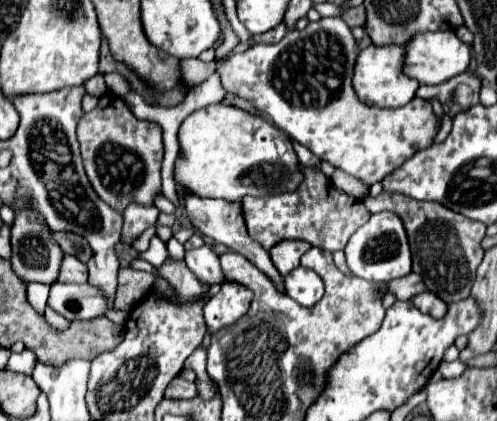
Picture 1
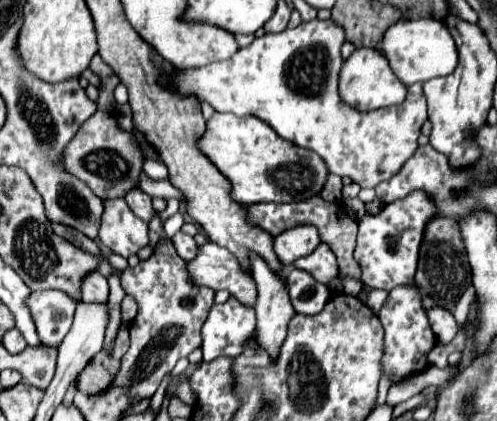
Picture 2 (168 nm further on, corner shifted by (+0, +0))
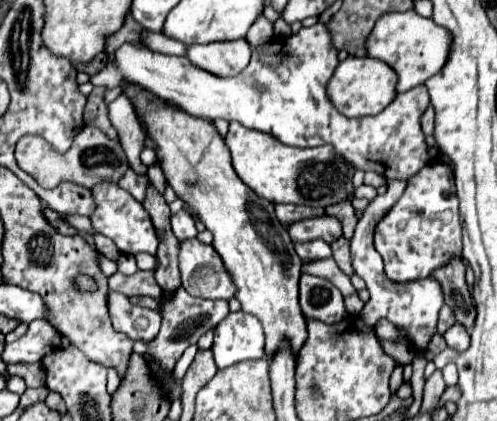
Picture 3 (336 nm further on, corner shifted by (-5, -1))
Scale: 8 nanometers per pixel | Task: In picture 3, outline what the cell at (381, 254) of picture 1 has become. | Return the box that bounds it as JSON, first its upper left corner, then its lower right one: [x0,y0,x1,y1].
[374,164,462,282]

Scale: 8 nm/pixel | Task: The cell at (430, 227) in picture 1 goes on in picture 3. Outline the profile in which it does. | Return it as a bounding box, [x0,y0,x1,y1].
[430,258,476,330]

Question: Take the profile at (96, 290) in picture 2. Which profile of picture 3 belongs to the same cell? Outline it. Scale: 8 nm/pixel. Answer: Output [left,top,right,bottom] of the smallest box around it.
[108,290,160,342]

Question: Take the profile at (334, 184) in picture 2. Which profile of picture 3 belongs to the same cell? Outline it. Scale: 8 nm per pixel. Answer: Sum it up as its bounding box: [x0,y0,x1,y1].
[326,202,358,238]

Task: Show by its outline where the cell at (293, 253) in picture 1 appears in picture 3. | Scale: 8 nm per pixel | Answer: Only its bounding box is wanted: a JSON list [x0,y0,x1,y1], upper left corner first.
[288,216,342,244]

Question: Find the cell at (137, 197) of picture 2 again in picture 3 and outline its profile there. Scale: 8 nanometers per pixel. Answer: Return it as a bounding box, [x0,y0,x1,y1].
[118,170,148,202]

